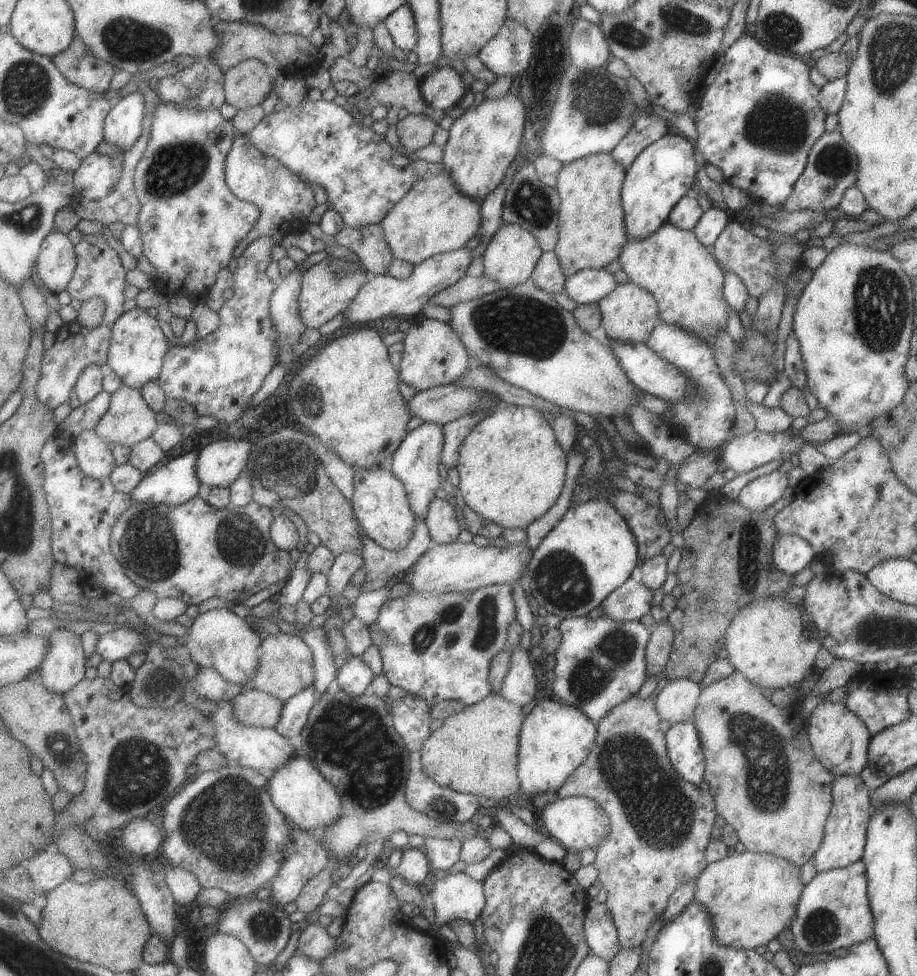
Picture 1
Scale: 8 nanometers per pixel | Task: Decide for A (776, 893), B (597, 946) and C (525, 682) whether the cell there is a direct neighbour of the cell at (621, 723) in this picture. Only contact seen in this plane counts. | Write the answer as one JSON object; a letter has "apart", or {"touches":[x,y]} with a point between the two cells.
{"A":{"touches":[700,872]},"B":{"touches":[613,925]},"C":"apart"}

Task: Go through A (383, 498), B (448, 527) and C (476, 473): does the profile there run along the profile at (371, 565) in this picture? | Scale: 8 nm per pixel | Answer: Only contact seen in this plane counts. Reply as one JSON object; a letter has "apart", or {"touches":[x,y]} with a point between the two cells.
{"A":{"touches":[384,547]},"B":{"touches":[426,530]},"C":"apart"}

